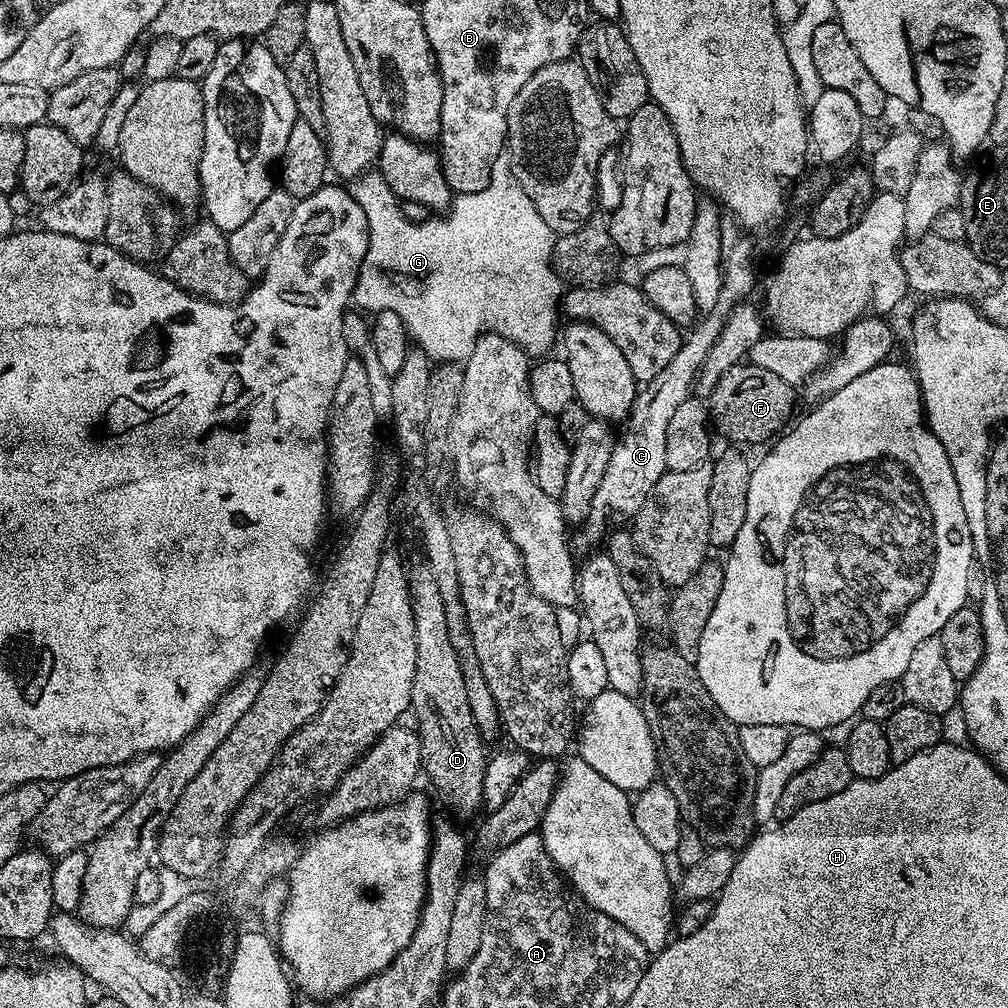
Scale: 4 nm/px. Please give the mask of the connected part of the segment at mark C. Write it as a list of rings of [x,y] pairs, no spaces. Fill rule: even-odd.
[[[748,238],[736,241],[725,253],[722,262],[723,284],[721,293],[714,306],[705,313],[692,327],[692,331],[683,337],[678,354],[674,354],[669,365],[657,377],[645,381],[637,391],[631,410],[623,423],[622,434],[615,439],[610,456],[610,463],[595,491],[592,507],[579,527],[576,536],[578,545],[586,548],[595,547],[599,539],[603,539],[610,514],[634,516],[643,502],[649,497],[650,491],[664,472],[666,464],[666,427],[671,416],[678,410],[682,402],[691,397],[690,388],[695,385],[700,368],[704,365],[710,350],[716,345],[721,330],[724,329],[728,316],[739,303],[743,303],[754,288],[756,282],[756,246]]]

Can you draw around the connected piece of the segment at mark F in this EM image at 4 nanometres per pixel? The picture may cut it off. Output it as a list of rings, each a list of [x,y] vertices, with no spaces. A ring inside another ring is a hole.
[[[741,362],[726,370],[722,378],[712,388],[711,396],[707,397],[708,415],[713,429],[728,440],[740,444],[758,444],[766,441],[772,434],[777,435],[788,423],[788,415],[792,412],[792,403],[796,396],[793,385],[782,382],[778,374],[770,374],[770,370],[762,370],[762,366],[754,366],[750,362]]]

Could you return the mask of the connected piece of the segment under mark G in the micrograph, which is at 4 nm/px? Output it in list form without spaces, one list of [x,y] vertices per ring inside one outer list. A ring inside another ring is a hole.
[[[500,155],[494,162],[494,170],[486,190],[478,190],[474,194],[459,193],[453,199],[446,214],[437,215],[435,218],[422,221],[420,224],[408,221],[404,217],[401,201],[397,200],[396,195],[390,190],[390,186],[386,186],[386,182],[380,177],[379,171],[369,170],[365,172],[355,181],[351,193],[358,202],[358,206],[362,206],[368,223],[368,253],[352,291],[351,303],[355,307],[357,304],[358,307],[365,308],[369,314],[375,314],[381,310],[394,310],[394,314],[398,314],[398,318],[402,318],[402,322],[408,327],[408,335],[414,341],[415,347],[427,354],[429,360],[440,364],[463,365],[464,361],[470,358],[470,354],[476,345],[476,339],[484,335],[485,332],[496,332],[529,354],[544,352],[555,340],[557,343],[556,312],[558,316],[558,309],[562,304],[562,281],[552,266],[554,234],[550,230],[550,226],[546,226],[546,222],[542,222],[542,214],[538,214],[538,210],[534,210],[534,202],[530,202],[530,198],[526,198],[526,190],[522,190],[522,186],[518,186],[518,178],[514,178],[511,168],[508,167],[507,155]]]

